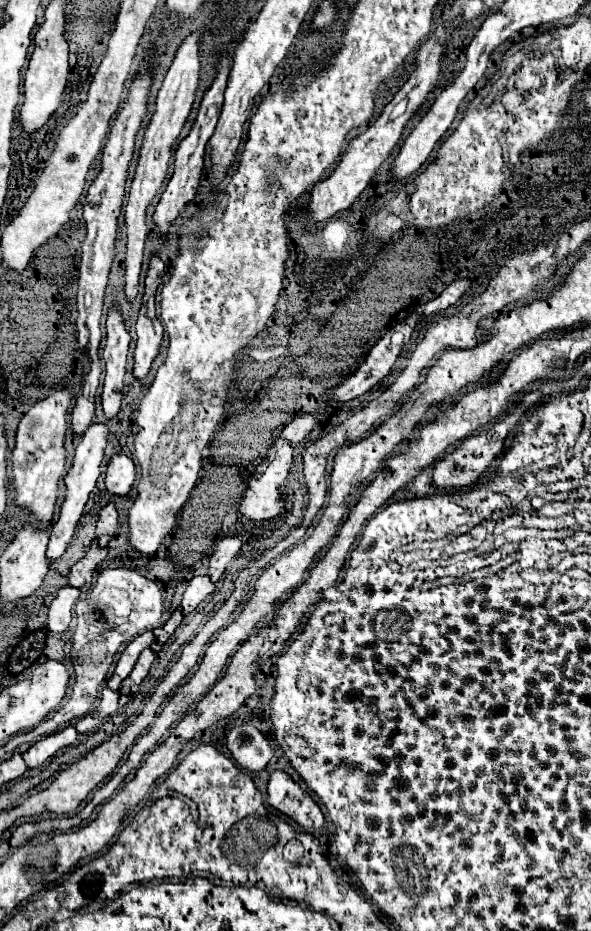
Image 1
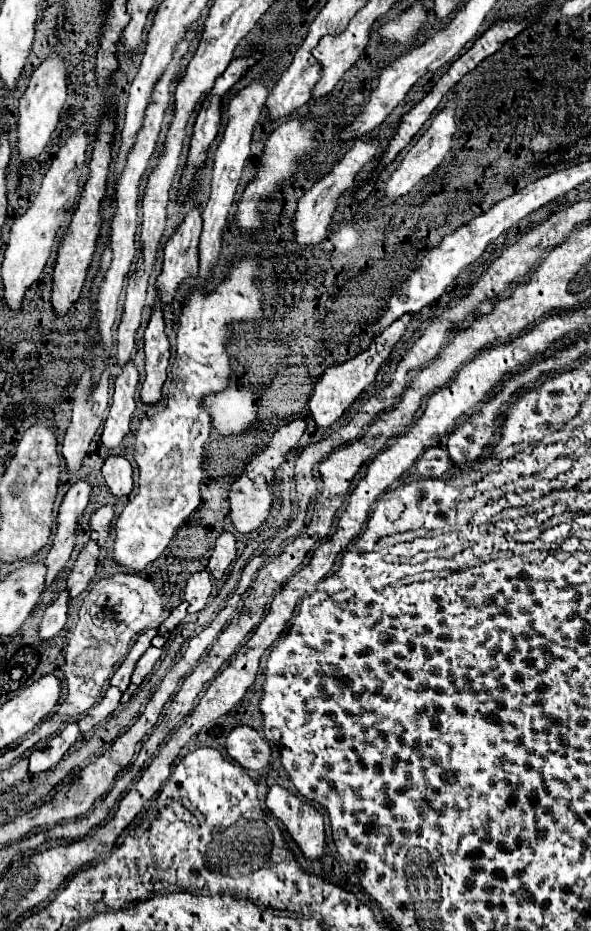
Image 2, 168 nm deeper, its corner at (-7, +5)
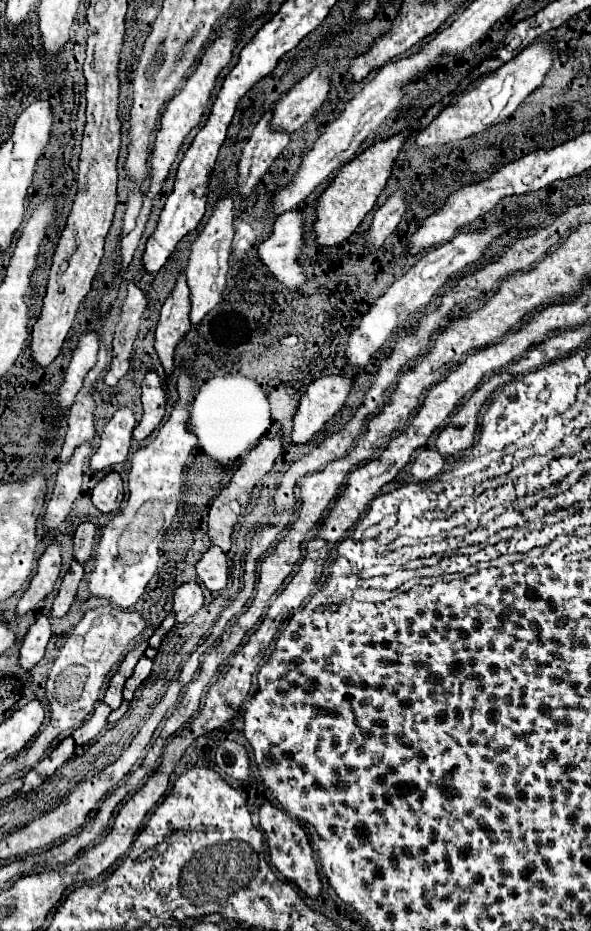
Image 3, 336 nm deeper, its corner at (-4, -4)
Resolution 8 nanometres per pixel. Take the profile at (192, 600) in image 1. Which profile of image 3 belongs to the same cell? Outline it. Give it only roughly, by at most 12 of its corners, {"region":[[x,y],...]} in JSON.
{"region":[[194,582],[174,594],[176,622],[184,622],[204,604],[204,592]]}

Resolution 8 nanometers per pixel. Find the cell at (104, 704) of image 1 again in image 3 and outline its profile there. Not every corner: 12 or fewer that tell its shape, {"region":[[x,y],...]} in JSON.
{"region":[[104,702],[92,718],[72,734],[76,744],[88,744],[102,732],[110,710]]}

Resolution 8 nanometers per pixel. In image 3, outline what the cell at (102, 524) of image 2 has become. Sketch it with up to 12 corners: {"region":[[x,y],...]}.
{"region":[[84,522],[74,532],[74,560],[84,564],[96,542],[96,526]]}

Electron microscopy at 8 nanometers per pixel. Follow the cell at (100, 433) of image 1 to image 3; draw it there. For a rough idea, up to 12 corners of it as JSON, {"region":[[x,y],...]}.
{"region":[[50,544],[16,606],[16,616],[34,610],[54,590],[60,546]]}

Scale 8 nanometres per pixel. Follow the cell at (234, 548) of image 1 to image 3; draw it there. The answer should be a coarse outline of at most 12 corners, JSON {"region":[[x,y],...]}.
{"region":[[218,546],[196,564],[208,590],[222,590],[228,581],[227,557]]}

